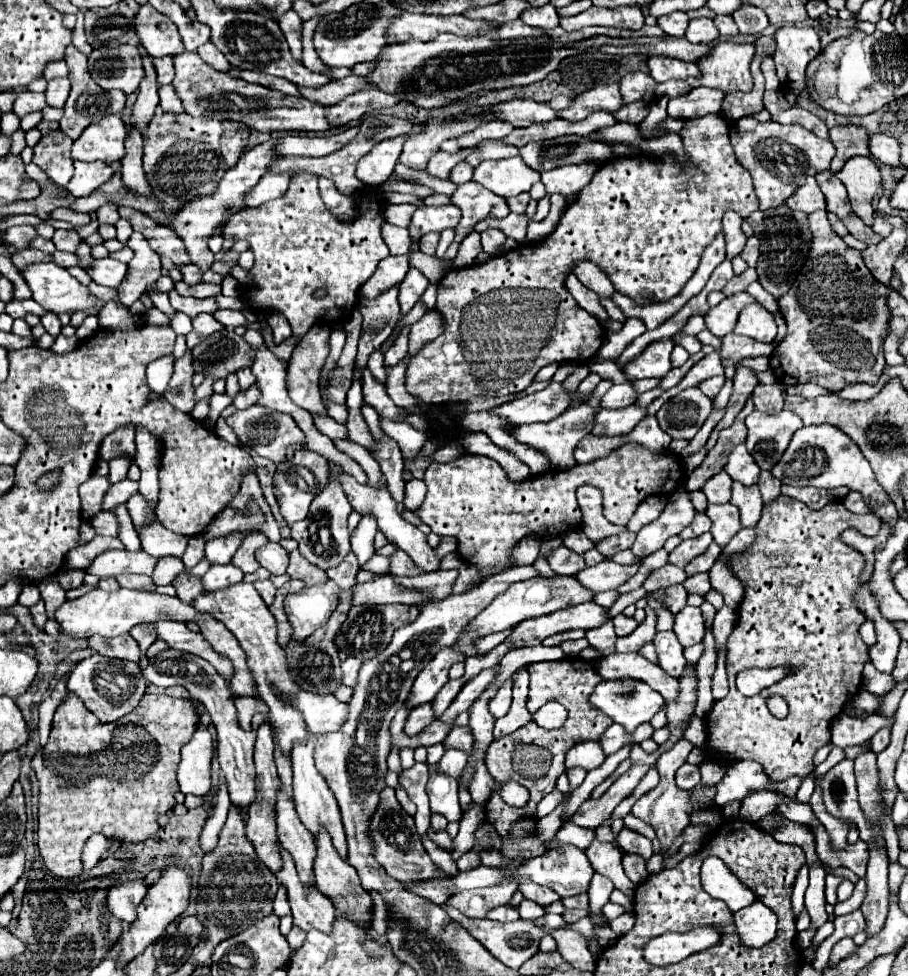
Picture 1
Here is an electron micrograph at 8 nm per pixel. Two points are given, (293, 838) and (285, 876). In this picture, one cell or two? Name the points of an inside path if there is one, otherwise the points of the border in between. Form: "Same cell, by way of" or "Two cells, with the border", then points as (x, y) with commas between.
Two cells, with the border (280, 845), (292, 856), (300, 881), (308, 887), (315, 884)

